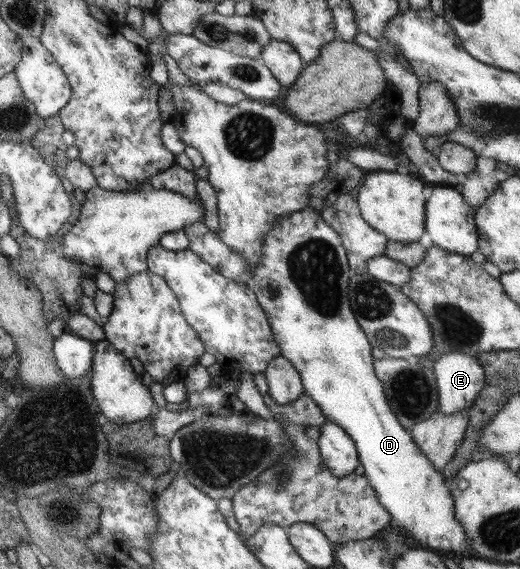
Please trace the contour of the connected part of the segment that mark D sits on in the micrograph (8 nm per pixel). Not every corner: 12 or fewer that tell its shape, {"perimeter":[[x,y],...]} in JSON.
{"perimeter":[[306,207],[248,285],[392,523],[470,553],[448,480],[388,405],[340,234]]}

